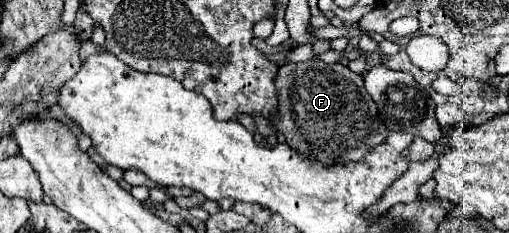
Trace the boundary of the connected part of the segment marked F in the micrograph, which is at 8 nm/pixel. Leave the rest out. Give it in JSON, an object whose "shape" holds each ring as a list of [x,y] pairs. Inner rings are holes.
{"shape":[[[310,59],[304,63],[286,63],[280,67],[276,77],[278,89],[278,115],[272,119],[276,129],[286,137],[286,143],[298,151],[300,155],[308,157],[310,161],[318,161],[322,165],[346,165],[364,161],[364,157],[386,141],[388,129],[380,121],[376,113],[376,103],[364,89],[362,75],[354,73],[341,63],[324,63],[320,59]]]}

